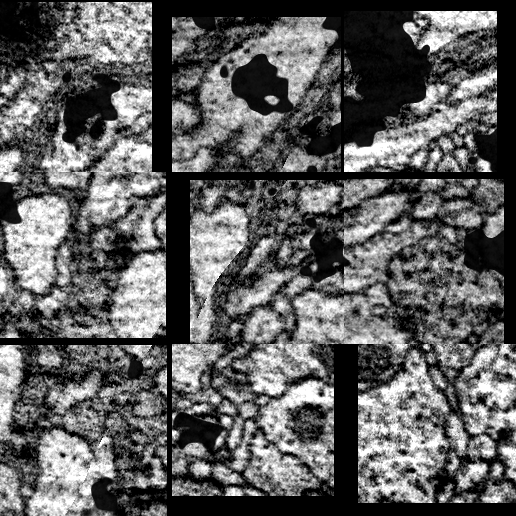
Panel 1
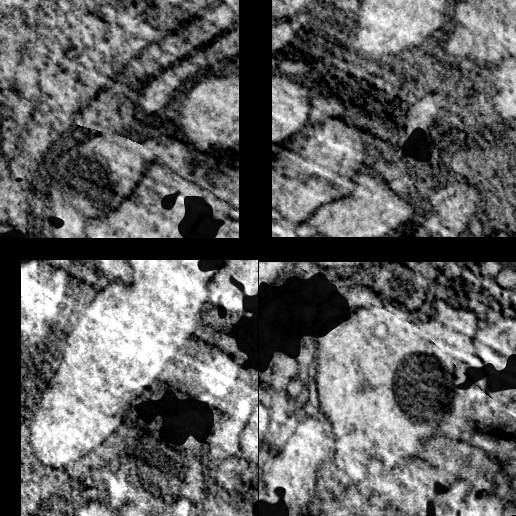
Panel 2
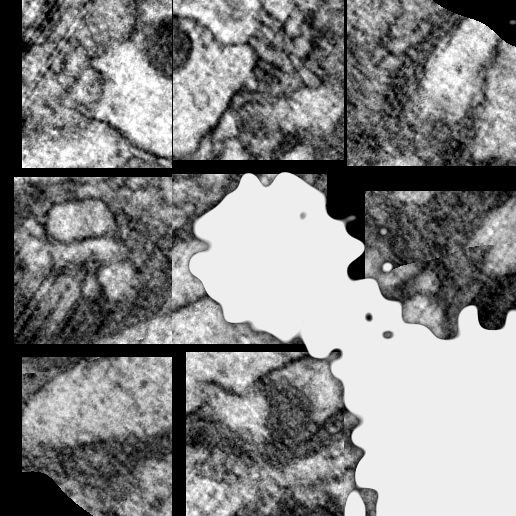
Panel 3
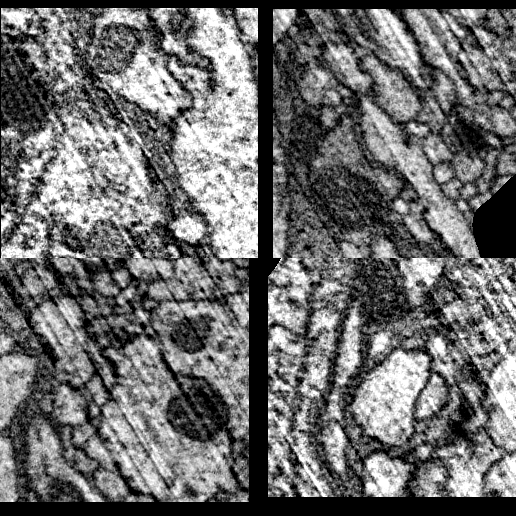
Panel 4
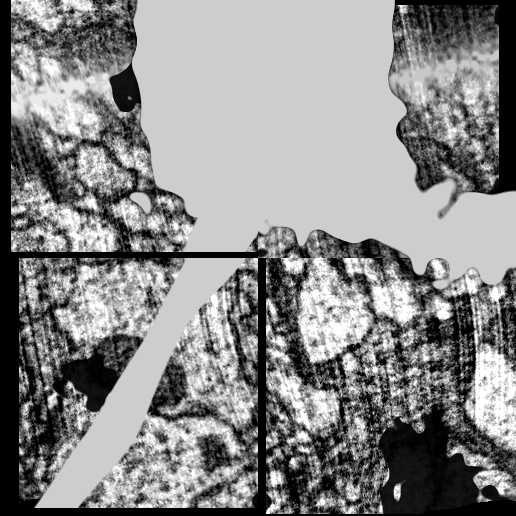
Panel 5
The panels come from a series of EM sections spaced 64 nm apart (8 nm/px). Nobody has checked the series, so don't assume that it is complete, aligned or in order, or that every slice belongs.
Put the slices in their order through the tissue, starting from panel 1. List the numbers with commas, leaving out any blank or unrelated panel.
1, 4, 5, 3, 2

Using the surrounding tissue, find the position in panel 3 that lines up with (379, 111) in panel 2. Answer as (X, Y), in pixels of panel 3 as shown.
(413, 232)

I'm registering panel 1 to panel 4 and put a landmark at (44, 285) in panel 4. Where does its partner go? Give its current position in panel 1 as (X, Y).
(155, 412)

